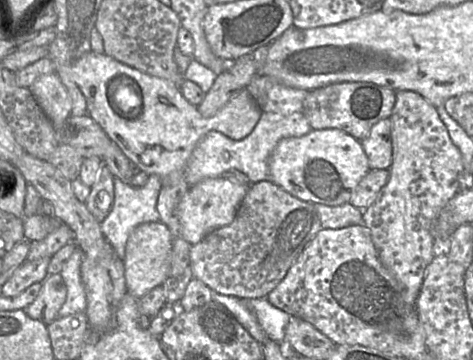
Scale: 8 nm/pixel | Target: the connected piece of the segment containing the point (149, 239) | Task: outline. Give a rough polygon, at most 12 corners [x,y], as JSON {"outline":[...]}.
{"outline":[[148,222],[130,233],[127,292],[140,299],[166,280],[172,237]]}

